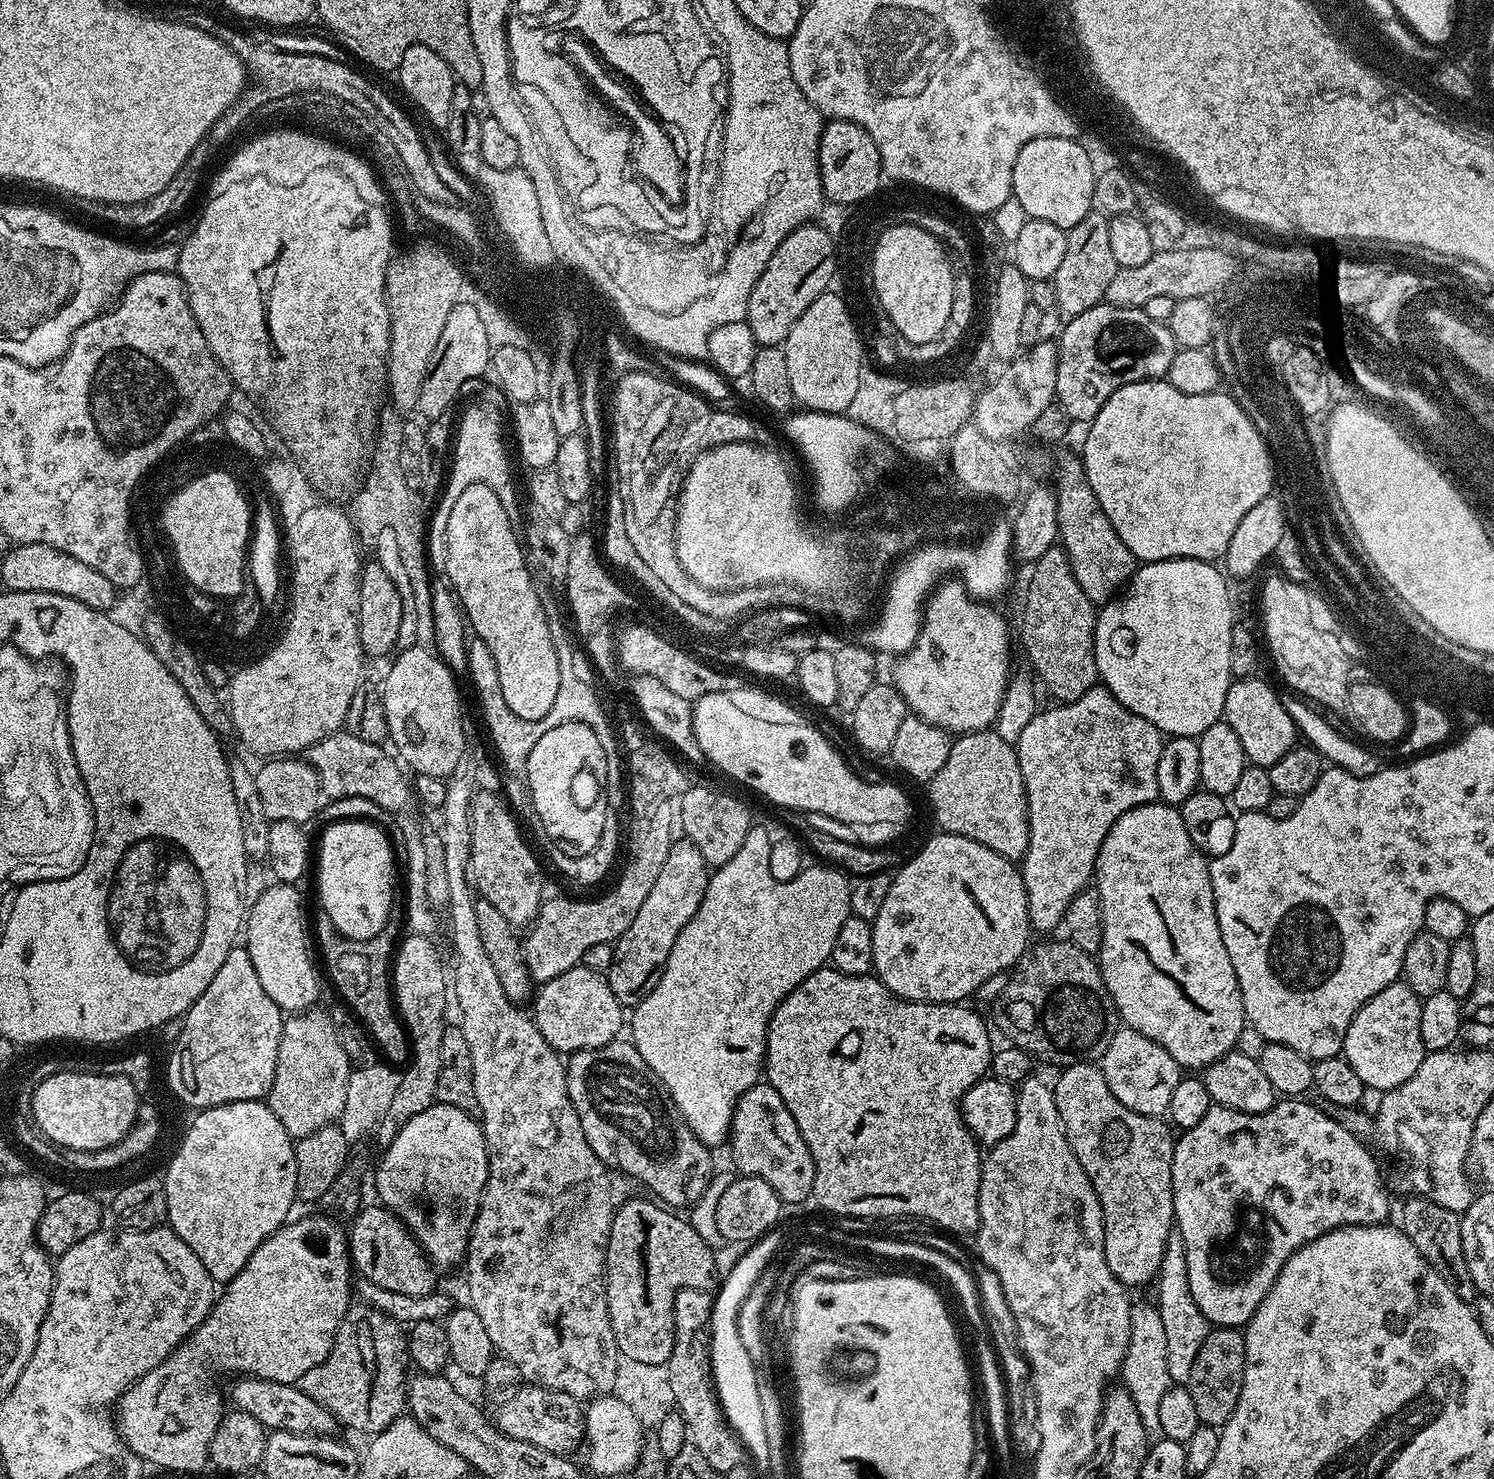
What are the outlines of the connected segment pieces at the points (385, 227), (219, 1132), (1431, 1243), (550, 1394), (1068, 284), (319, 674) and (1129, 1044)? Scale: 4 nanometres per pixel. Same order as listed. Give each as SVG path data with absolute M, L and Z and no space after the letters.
M312 176L312 184L303 184L302 190L282 190L278 186L246 186L239 184L238 190L224 191L224 196L219 199L208 200L205 208L201 210L200 217L196 220L196 225L192 228L192 233L185 238L184 244L179 245L180 263L178 265L178 275L180 281L184 283L184 292L188 295L190 310L202 330L202 338L206 338L206 346L214 354L214 358L226 370L226 374L231 378L233 385L245 392L245 397L251 398L255 403L269 408L272 421L280 424L280 432L285 432L289 446L296 448L296 456L301 456L304 460L304 469L309 472L307 475L311 480L317 481L323 490L342 490L347 493L352 483L361 475L360 452L364 452L364 440L376 436L378 432L378 419L376 411L380 408L380 399L383 401L386 396L386 381L388 378L388 351L390 350L390 310L386 302L386 270L388 263L393 258L392 249L392 223L393 217L376 216L376 208L360 208L360 192L352 192L352 184L336 184L336 176Z
M258 1100L219 1104L216 1108L197 1111L193 1116L196 1117L193 1118L192 1125L189 1126L188 1133L185 1134L184 1141L180 1144L180 1149L173 1154L172 1161L168 1164L168 1173L163 1173L162 1176L166 1190L166 1206L168 1207L167 1223L172 1231L178 1234L178 1238L182 1238L182 1242L186 1242L186 1246L190 1246L190 1250L194 1250L194 1254L198 1254L202 1266L206 1266L206 1270L213 1280L227 1282L237 1276L242 1270L242 1266L246 1266L246 1262L250 1262L250 1254L254 1254L254 1250L258 1250L258 1246L262 1246L262 1242L266 1242L266 1238L270 1238L270 1234L278 1231L289 1219L288 1211L291 1210L292 1203L297 1203L298 1200L296 1194L296 1145L292 1137L286 1134L282 1122L278 1122L278 1118L274 1118L267 1103Z
M1412 1195L1416 1196L1410 1197L1400 1208L1398 1227L1407 1234L1410 1242L1414 1242L1414 1246L1418 1246L1418 1254L1422 1254L1426 1263L1440 1275L1446 1286L1450 1286L1450 1290L1454 1290L1454 1294L1458 1294L1458 1298L1475 1301L1478 1293L1475 1282L1470 1278L1470 1266L1466 1266L1466 1254L1462 1250L1460 1216L1446 1210L1446 1206L1438 1206L1438 1202L1427 1195Z
M525 1383L524 1388L516 1386L496 1408L494 1423L504 1431L505 1436L530 1442L542 1450L572 1454L576 1447L586 1440L586 1412L581 1401L570 1394L544 1388L541 1384Z
M1093 210L1078 222L1078 226L1067 229L1066 255L1062 266L1052 275L1051 281L1056 295L1056 308L1065 317L1071 318L1105 303L1104 295L1116 273L1114 246L1110 238L1109 217L1099 210Z
M317 507L312 511L305 512L304 515L292 516L289 524L282 536L282 544L286 549L286 568L292 571L292 605L288 604L286 610L291 614L291 621L283 625L287 631L284 635L283 643L280 643L276 651L272 652L268 659L264 659L263 663L257 664L254 668L249 668L244 675L236 680L233 684L232 704L233 715L236 718L237 728L243 732L244 738L241 745L245 749L257 752L260 758L284 758L289 754L304 754L310 746L314 746L318 742L322 742L322 738L333 736L335 732L344 728L344 719L350 710L350 698L354 698L354 690L358 690L362 686L360 675L364 672L364 663L366 657L364 647L360 641L359 634L359 590L360 575L362 569L362 559L360 560L360 552L356 549L357 531L352 523L352 517L343 507L328 508Z
M1127 1026L1117 1027L1114 1038L1110 1038L1110 1046L1106 1046L1106 1054L1098 1061L1098 1067L1106 1078L1106 1086L1110 1086L1110 1094L1114 1094L1122 1106L1130 1106L1130 1110L1143 1116L1163 1117L1170 1106L1174 1086L1178 1086L1182 1079L1180 1064L1174 1062L1158 1042Z

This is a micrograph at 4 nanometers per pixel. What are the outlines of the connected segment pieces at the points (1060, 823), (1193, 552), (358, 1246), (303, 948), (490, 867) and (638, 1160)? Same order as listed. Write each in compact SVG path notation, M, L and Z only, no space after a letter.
M1093 686L1089 692L1082 694L1082 698L1060 702L1055 705L1057 708L1048 708L1037 711L1036 715L1030 718L1026 728L1022 730L1021 736L1014 743L1018 754L1018 766L1022 766L1022 778L1026 786L1026 798L1028 799L1028 825L1030 826L1030 842L1022 861L1022 875L1026 886L1026 902L1028 903L1028 922L1033 933L1052 932L1061 927L1066 910L1072 899L1084 888L1089 887L1096 870L1096 855L1106 838L1110 834L1110 826L1126 814L1126 810L1134 810L1143 804L1157 803L1160 791L1158 790L1158 758L1164 749L1165 737L1146 718L1126 710L1118 698L1114 698L1111 692L1103 686Z
M1164 378L1134 382L1114 390L1087 428L1084 479L1137 561L1219 561L1238 522L1270 494L1268 447L1227 391L1182 394Z
M383 1206L375 1207L361 1207L351 1221L353 1224L352 1228L350 1227L350 1255L355 1271L363 1279L374 1282L386 1290L398 1290L398 1294L426 1294L433 1291L437 1287L436 1274L438 1272L432 1260L425 1255L415 1236L408 1231L408 1227L393 1212L389 1212Z
M272 882L257 900L255 897L251 901L242 932L243 947L250 954L250 962L254 962L254 974L258 974L262 990L274 998L284 1014L300 1014L313 1007L319 1001L316 999L320 996L320 976L322 980L318 956L314 951L310 912L308 916L298 889L296 884Z
M477 791L470 810L470 880L483 900L501 912L513 926L527 926L540 912L545 899L540 864L528 849L520 824L512 817L508 804L492 792Z
M624 1038L611 1040L606 1046L590 1050L578 1050L567 1057L568 1093L570 1102L582 1122L582 1134L590 1142L590 1150L609 1169L617 1168L628 1176L633 1176L640 1184L649 1188L651 1195L661 1205L672 1210L684 1210L702 1198L714 1173L709 1145L693 1134L690 1126L681 1118L676 1103L664 1089L664 1083L642 1062L642 1054L631 1042Z

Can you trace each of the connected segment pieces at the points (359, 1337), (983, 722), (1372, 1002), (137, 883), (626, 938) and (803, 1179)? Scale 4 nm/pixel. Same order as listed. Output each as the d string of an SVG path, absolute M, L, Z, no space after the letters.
M360 1302L349 1307L338 1326L330 1354L314 1370L306 1370L298 1387L318 1406L330 1410L341 1425L356 1432L375 1434L401 1419L406 1408L406 1385L410 1379L406 1332L387 1314Z
M959 578L943 579L931 591L923 606L923 624L916 644L895 662L896 689L908 704L909 713L929 720L949 734L982 732L991 729L1008 688L1008 624L995 612L991 603L976 599Z
M1397 982L1378 990L1354 1014L1344 1039L1345 1060L1354 1066L1354 1074L1362 1078L1365 1089L1377 1088L1377 1093L1389 1092L1391 1088L1402 1086L1406 1078L1414 1078L1418 1066L1422 1066L1425 1050L1422 1046L1421 997L1414 994L1410 985Z
M143 840L125 854L108 896L108 922L121 952L144 970L168 972L198 946L206 922L202 878L188 857L158 840Z
M686 838L677 839L666 857L665 864L662 865L662 871L658 873L658 882L650 889L650 894L646 894L646 902L638 909L638 914L634 914L634 922L626 926L626 932L617 938L614 943L614 962L610 962L610 970L606 974L610 982L610 990L614 990L614 998L622 1006L635 1006L640 1003L654 986L662 978L662 970L666 966L666 958L670 958L670 950L674 950L674 942L678 939L678 934L682 934L682 928L702 906L702 898L706 894L706 886L710 875L710 866L702 858L702 853L698 846L694 846Z
M761 1082L742 1094L732 1115L731 1144L731 1167L739 1175L762 1178L762 1182L775 1190L785 1205L804 1204L812 1196L816 1173L814 1158L798 1130L798 1122L794 1122L794 1114L786 1110L782 1094L778 1094L772 1084Z

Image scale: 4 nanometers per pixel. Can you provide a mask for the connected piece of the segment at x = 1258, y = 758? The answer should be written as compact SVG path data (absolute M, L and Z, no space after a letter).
M1245 676L1233 679L1232 685L1226 690L1226 702L1224 703L1223 723L1228 724L1238 734L1238 742L1242 742L1244 759L1248 764L1256 764L1260 768L1269 768L1298 744L1298 731L1290 714L1286 712L1286 706L1281 700L1281 693L1276 693L1266 681L1256 676Z

